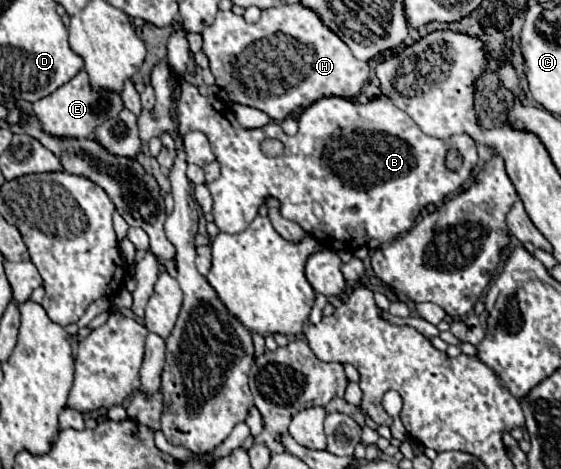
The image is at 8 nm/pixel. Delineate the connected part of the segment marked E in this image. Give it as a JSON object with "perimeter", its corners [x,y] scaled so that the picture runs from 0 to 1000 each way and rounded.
{"perimeter":[[[143,151],[132,168],[125,168],[118,181],[111,181],[103,194],[57,220],[57,232],[64,241],[64,254],[71,258],[75,279],[93,292],[107,292],[107,296],[118,296],[118,292],[153,296],[175,262],[189,258],[193,249],[210,245],[210,237],[217,237],[217,228],[221,228],[217,207],[210,198],[160,194],[160,173],[153,168],[153,151]]]}

